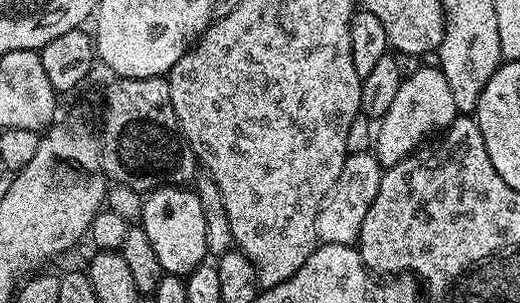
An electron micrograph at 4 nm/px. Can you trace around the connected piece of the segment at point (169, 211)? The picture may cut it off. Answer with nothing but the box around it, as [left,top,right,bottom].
[140,187,208,278]

